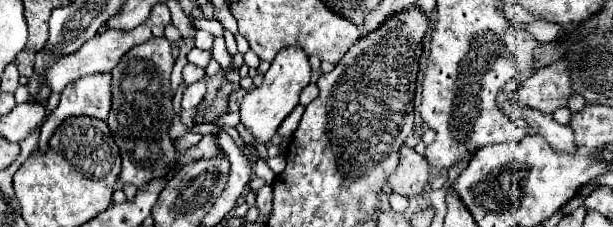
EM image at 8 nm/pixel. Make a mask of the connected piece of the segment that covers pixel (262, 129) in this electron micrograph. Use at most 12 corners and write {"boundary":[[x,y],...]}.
{"boundary":[[277,52],[263,84],[245,94],[241,122],[267,144],[299,104],[309,56]]}

